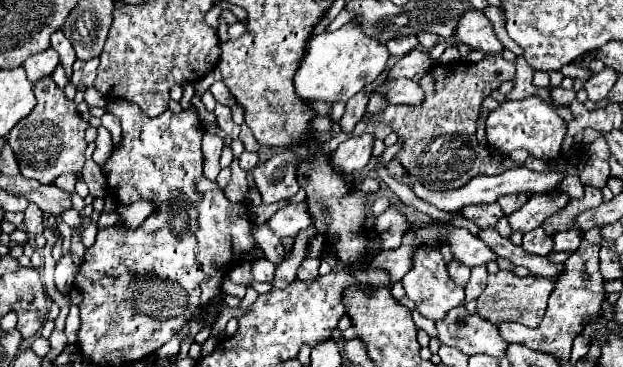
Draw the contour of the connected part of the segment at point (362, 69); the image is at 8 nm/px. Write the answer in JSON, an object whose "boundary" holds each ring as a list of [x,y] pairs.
{"boundary":[[[347,23],[333,33],[325,31],[309,41],[309,49],[301,59],[293,79],[295,93],[305,101],[349,101],[357,91],[377,79],[377,75],[385,69],[387,59],[387,47],[363,35],[363,31],[355,23]]]}

